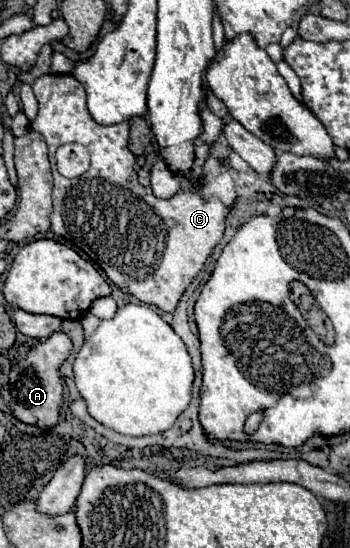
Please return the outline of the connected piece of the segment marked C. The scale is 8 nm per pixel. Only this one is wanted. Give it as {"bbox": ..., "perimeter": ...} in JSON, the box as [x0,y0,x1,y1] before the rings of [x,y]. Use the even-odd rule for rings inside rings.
{"bbox":[32,74,228,314],"perimeter":[[[46,74],[32,84],[32,90],[38,100],[38,116],[32,122],[32,130],[38,130],[44,136],[48,144],[48,156],[52,160],[52,174],[54,174],[52,232],[56,236],[62,236],[70,244],[74,244],[90,260],[94,260],[122,292],[132,294],[144,304],[152,304],[164,312],[174,314],[184,290],[196,278],[202,264],[212,254],[212,248],[222,240],[224,218],[228,212],[226,206],[214,196],[204,198],[202,194],[190,192],[190,190],[180,190],[168,200],[154,198],[150,188],[144,188],[138,184],[138,176],[134,172],[136,158],[128,150],[130,126],[128,124],[100,126],[95,123],[86,110],[86,92],[82,84],[72,78],[72,74],[58,74],[58,76]],[[68,142],[84,144],[92,156],[88,172],[72,180],[56,172],[54,158],[52,158],[56,148]]]}

